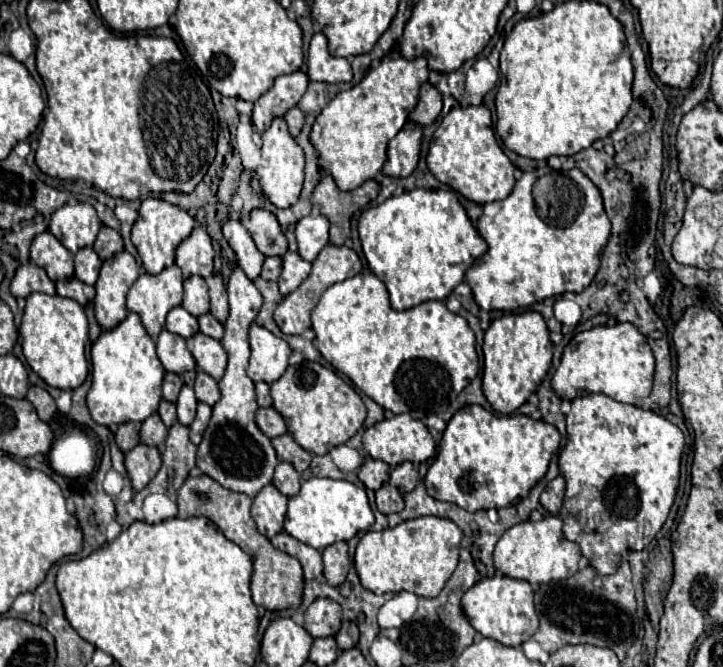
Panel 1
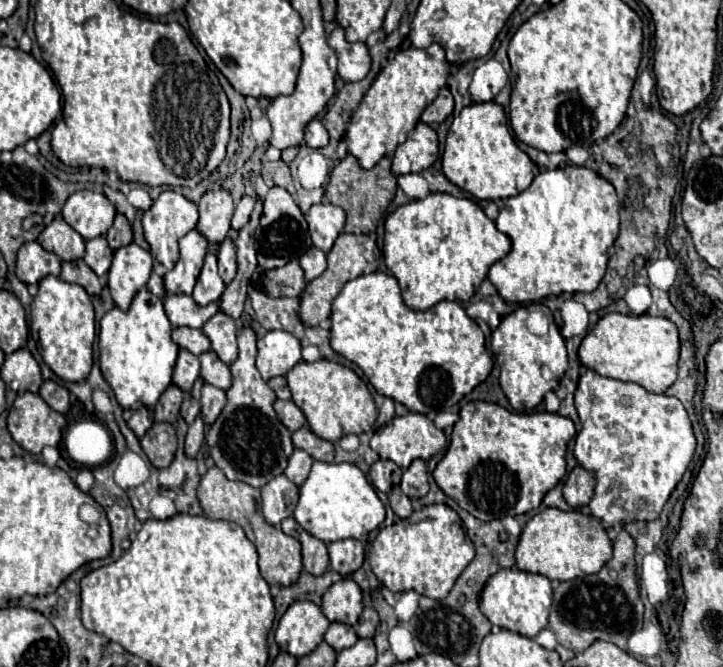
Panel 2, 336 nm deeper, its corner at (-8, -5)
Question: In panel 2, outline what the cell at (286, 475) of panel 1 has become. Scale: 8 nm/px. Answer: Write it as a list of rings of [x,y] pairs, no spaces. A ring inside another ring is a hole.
[[[294,449],[292,455],[288,457],[288,467],[286,467],[284,475],[300,487],[304,483],[304,479],[308,477],[308,473],[310,473],[312,461],[314,459],[308,453],[304,453],[302,449]]]

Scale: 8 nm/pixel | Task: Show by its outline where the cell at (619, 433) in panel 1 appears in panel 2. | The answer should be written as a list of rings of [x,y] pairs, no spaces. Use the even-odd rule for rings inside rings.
[[[586,369],[580,375],[576,389],[576,411],[582,421],[582,431],[576,437],[574,457],[578,459],[578,465],[592,471],[596,477],[596,491],[588,505],[590,515],[598,517],[606,529],[620,521],[630,523],[636,519],[656,519],[696,451],[696,439],[684,405],[676,397],[650,393],[638,383],[602,377],[596,371]]]

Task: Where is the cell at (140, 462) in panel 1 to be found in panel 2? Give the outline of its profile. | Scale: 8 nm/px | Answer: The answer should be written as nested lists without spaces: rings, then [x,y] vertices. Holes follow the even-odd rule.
[[[154,423],[140,439],[140,445],[152,465],[164,469],[172,463],[176,453],[176,429],[170,423]]]

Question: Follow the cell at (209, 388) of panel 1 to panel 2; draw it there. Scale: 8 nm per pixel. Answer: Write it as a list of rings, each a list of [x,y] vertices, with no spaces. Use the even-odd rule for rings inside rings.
[[[206,351],[198,359],[202,365],[202,379],[206,383],[220,387],[220,389],[228,389],[232,385],[230,367],[224,361],[220,361],[220,357],[214,351]]]

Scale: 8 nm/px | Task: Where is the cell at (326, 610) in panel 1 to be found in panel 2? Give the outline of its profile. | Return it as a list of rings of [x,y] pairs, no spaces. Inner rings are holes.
[[[354,579],[336,581],[322,595],[322,611],[330,621],[354,625],[362,613],[362,591]]]

